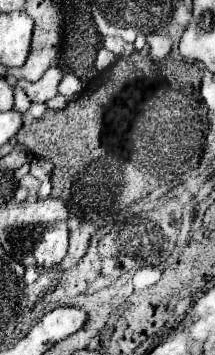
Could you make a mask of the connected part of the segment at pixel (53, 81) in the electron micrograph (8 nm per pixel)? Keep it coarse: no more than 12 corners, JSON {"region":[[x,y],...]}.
{"region":[[50,67],[40,81],[20,79],[16,85],[30,101],[58,95],[64,71]]}

